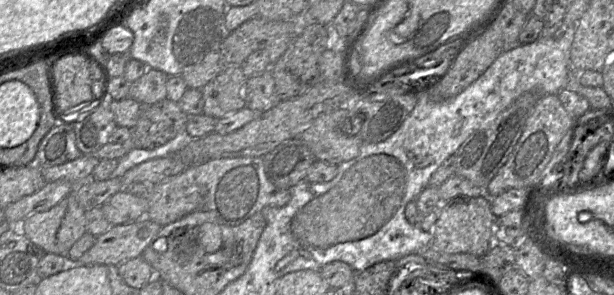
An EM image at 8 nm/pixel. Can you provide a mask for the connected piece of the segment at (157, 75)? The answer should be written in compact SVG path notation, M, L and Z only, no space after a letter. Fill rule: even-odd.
M151 69L131 83L128 97L143 106L160 102L167 98L167 78L163 72Z

